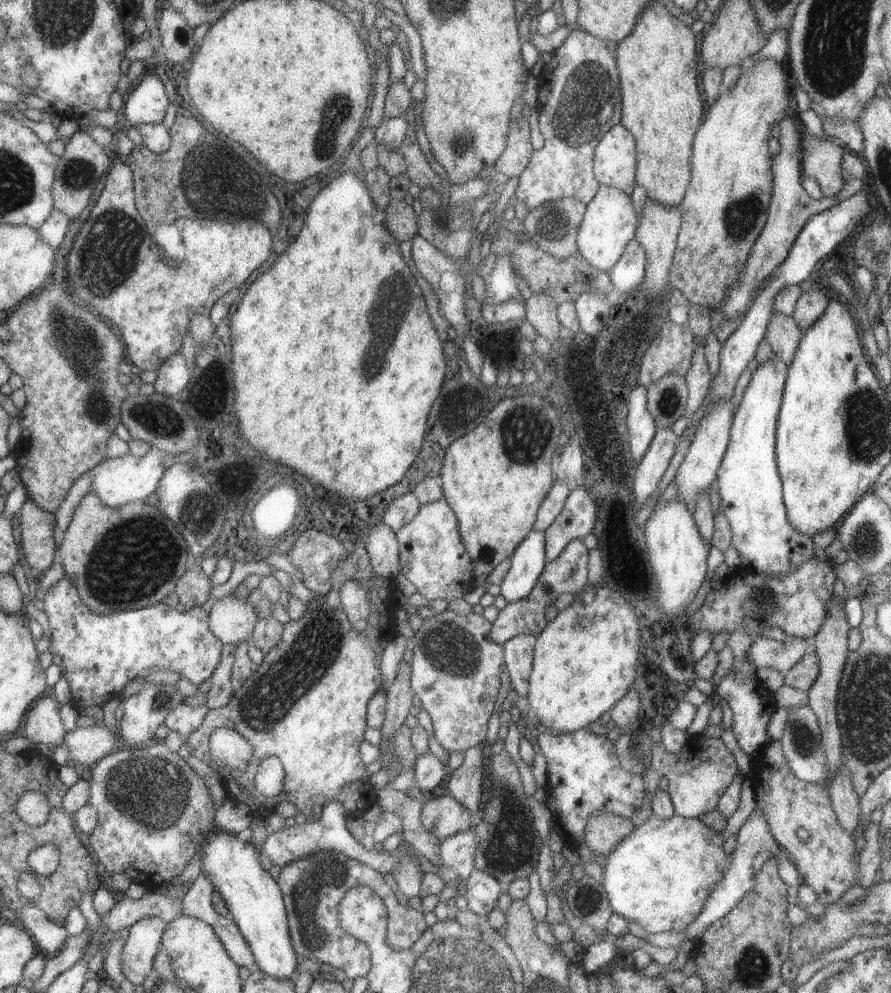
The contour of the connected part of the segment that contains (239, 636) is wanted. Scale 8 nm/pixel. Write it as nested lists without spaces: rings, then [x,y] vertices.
[[[233,593],[215,599],[208,612],[209,630],[223,645],[249,643],[257,620],[256,610],[247,597],[236,599]]]

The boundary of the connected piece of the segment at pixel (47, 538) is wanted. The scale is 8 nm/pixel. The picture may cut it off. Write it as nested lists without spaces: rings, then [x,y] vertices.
[[[27,499],[20,508],[20,526],[20,547],[24,560],[38,579],[45,578],[45,572],[53,564],[56,550],[56,542],[53,541],[53,513],[39,508],[33,501]]]

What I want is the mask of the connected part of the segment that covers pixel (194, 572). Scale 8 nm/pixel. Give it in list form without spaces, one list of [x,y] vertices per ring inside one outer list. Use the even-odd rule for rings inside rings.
[[[199,566],[187,569],[176,582],[174,592],[185,609],[201,607],[210,596],[211,584]]]

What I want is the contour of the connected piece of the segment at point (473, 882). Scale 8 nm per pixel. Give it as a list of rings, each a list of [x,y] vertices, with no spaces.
[[[473,868],[466,879],[464,897],[467,901],[467,910],[482,917],[498,906],[496,903],[502,886],[494,876]]]

